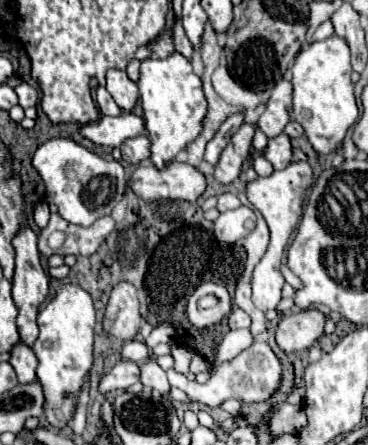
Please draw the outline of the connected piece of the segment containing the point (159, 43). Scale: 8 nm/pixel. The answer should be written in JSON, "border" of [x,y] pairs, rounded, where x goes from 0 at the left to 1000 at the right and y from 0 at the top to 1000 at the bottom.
{"border":[[[462,65],[451,70],[451,79],[418,88],[413,97],[402,101],[386,101],[375,115],[370,115],[370,133],[397,133],[397,128],[451,128],[473,115],[473,101],[467,101],[467,88],[462,88]]]}

